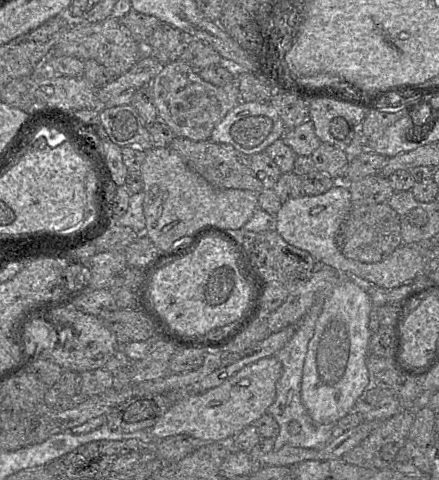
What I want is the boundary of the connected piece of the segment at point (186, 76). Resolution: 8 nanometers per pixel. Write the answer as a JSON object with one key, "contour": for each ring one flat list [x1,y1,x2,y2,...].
{"contour":[[181,60,173,61,162,66,162,69,152,81,152,90,158,119,166,123,176,137,193,141,209,140,214,128,222,121,226,114,242,102,237,86,237,79,235,79,235,82,224,86,213,85,202,79,199,71]]}

